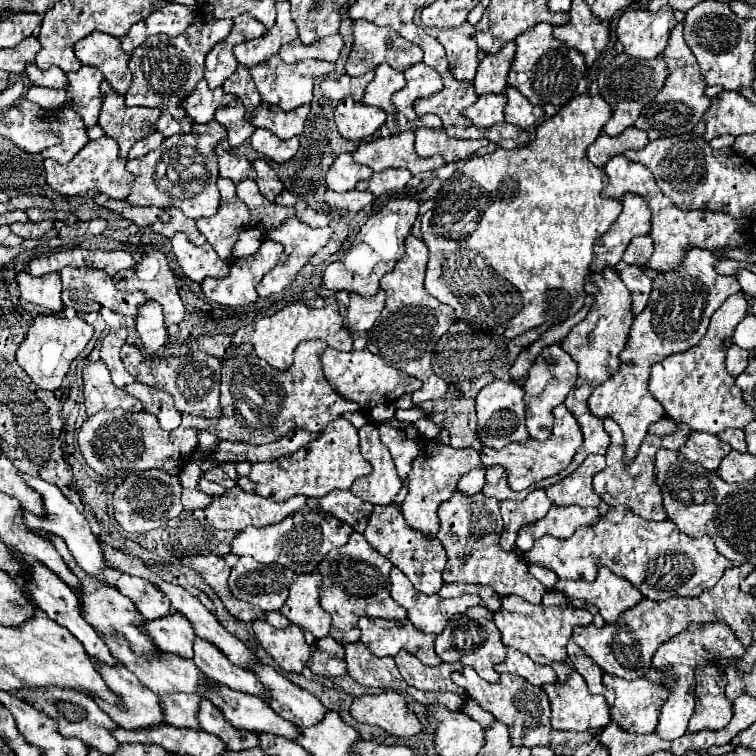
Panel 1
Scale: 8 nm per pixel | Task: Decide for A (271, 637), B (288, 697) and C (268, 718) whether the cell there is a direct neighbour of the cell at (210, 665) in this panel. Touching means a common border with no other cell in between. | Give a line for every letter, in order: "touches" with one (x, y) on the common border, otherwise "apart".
A: apart
B: touches (263, 684)
C: touches (239, 691)

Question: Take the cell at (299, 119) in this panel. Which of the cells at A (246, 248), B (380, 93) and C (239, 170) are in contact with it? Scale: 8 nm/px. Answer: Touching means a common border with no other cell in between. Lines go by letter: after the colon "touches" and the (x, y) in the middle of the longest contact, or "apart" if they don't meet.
A: apart
B: apart
C: apart

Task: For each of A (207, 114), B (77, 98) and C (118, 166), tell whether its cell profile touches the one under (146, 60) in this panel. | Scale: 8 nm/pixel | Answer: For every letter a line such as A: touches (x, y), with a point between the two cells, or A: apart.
A: touches (188, 95)
B: apart
C: apart

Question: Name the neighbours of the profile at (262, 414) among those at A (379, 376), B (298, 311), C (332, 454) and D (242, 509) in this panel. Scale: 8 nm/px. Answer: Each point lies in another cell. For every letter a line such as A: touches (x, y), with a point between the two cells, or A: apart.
A: touches (330, 382)
B: touches (293, 354)
C: touches (329, 424)
D: apart

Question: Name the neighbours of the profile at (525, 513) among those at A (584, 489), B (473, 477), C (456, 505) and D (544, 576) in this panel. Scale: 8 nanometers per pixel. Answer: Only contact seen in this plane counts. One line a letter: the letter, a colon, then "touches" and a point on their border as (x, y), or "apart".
A: touches (547, 497)
B: apart
C: touches (503, 529)
D: apart

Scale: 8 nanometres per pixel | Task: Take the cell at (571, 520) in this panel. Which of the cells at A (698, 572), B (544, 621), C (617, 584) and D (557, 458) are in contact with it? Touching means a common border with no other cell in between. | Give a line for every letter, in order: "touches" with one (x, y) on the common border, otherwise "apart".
A: touches (559, 537)
B: apart
C: apart
D: apart

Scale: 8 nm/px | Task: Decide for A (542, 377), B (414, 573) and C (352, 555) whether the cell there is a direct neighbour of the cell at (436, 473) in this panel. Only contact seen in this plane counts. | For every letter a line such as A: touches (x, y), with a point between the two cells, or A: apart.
A: apart
B: touches (412, 526)
C: apart

